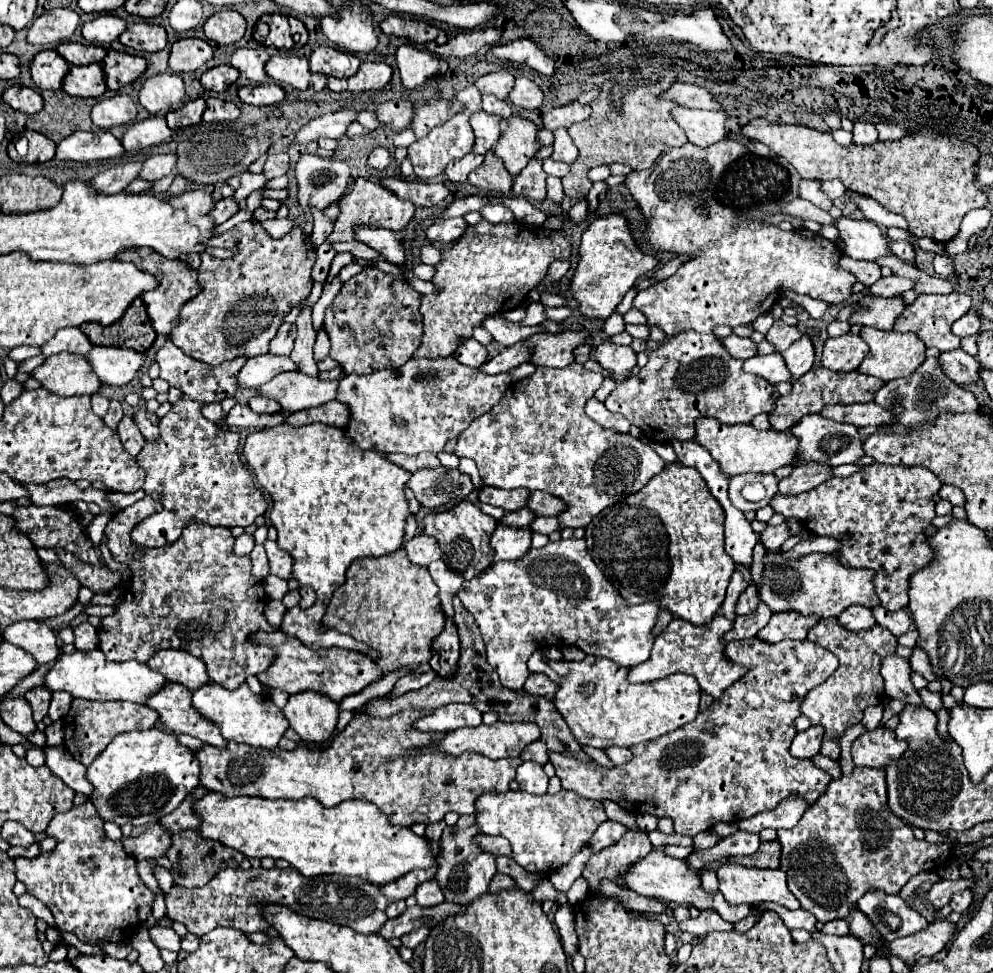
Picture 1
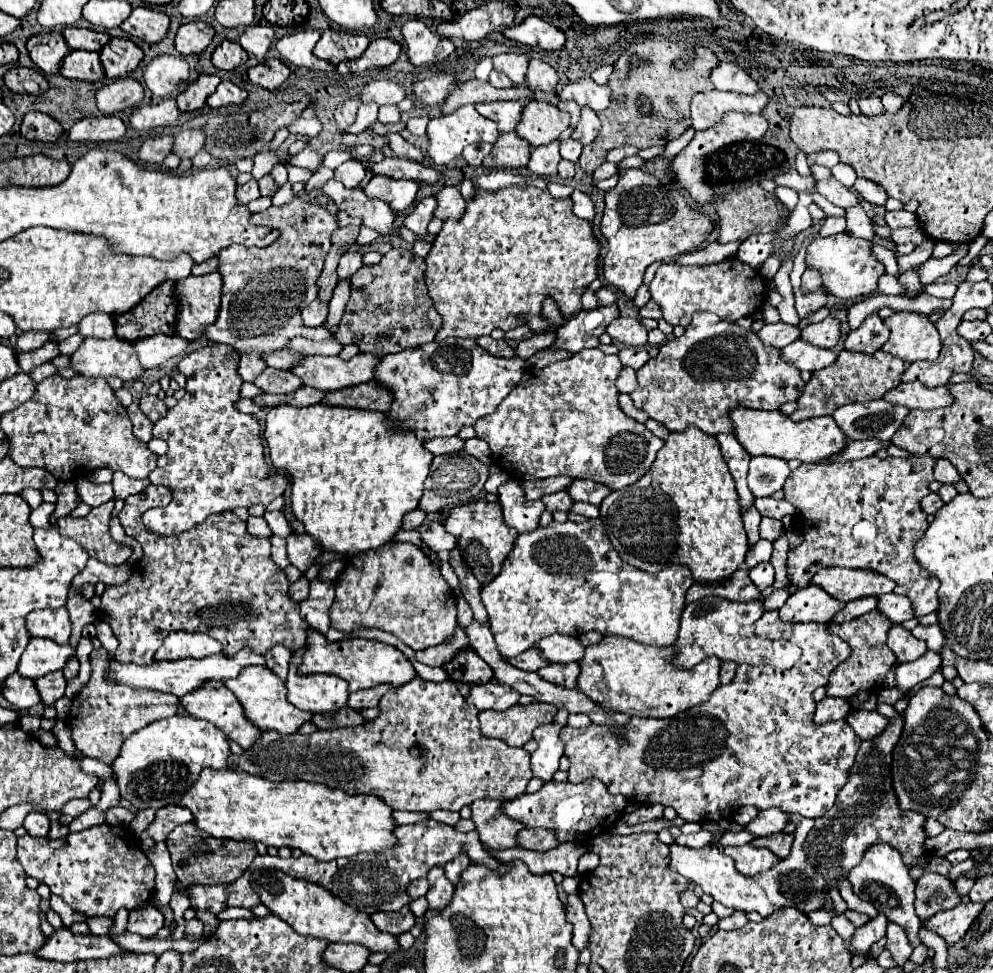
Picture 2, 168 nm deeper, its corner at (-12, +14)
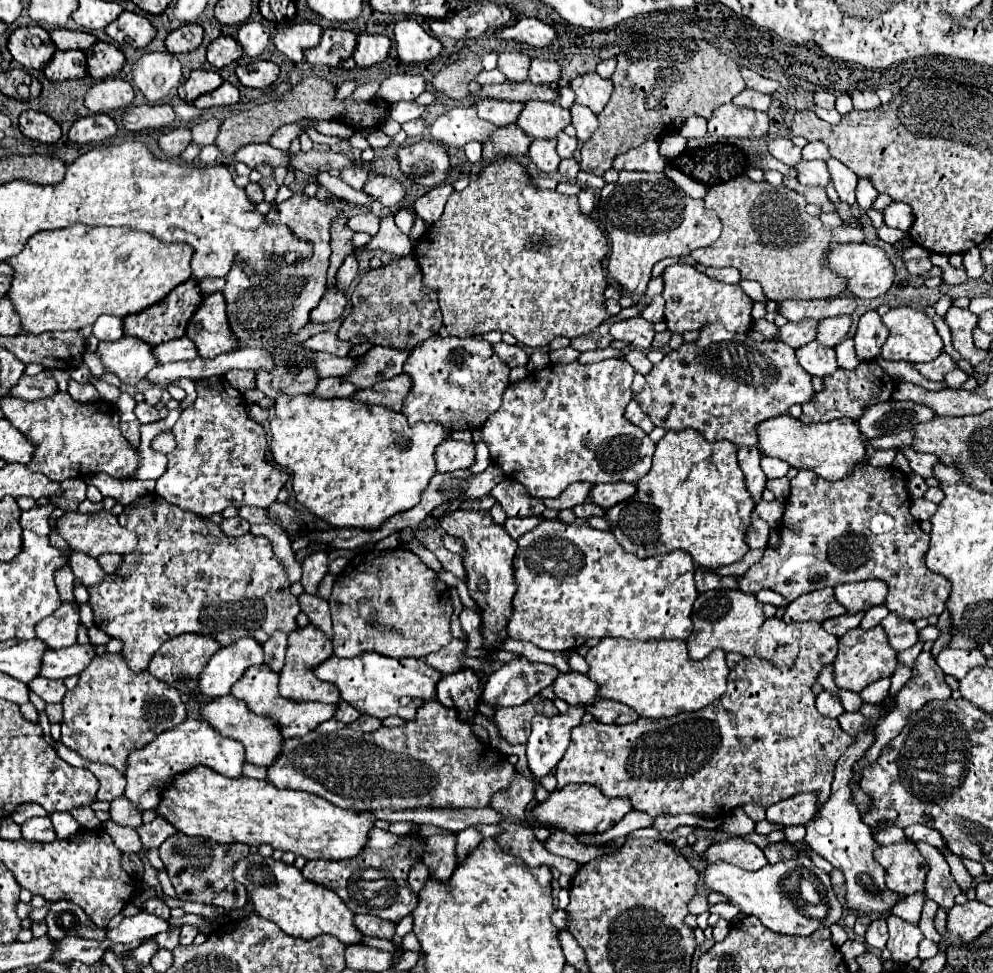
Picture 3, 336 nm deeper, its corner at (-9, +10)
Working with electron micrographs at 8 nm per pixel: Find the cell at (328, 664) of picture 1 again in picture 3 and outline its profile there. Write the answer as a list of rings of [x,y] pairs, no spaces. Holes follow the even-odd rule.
[[[360,654],[360,658],[328,658],[320,666],[314,668],[316,676],[324,682],[334,684],[340,690],[342,700],[360,710],[362,714],[376,716],[380,720],[388,716],[400,716],[404,720],[414,720],[416,710],[424,706],[424,702],[436,698],[436,684],[442,678],[442,672],[428,666],[424,660],[416,658],[384,658],[382,654]],[[400,698],[412,698],[412,704],[402,706]]]

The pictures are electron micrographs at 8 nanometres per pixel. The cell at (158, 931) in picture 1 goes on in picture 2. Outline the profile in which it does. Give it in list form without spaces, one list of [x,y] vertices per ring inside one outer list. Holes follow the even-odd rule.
[[[139,906],[139,910],[129,914],[129,932],[141,934],[145,938],[155,936],[159,928],[165,926],[163,914],[155,906]]]

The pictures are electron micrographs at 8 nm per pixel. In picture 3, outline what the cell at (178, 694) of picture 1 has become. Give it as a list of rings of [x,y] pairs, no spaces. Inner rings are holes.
[[[232,694],[220,696],[220,698],[212,700],[210,704],[206,704],[202,708],[202,714],[204,714],[204,720],[208,720],[212,726],[216,726],[216,730],[220,730],[220,734],[232,736],[234,740],[238,740],[238,742],[244,744],[244,748],[246,748],[246,760],[250,764],[268,768],[280,756],[282,742],[284,742],[284,736],[280,734],[280,728],[268,716],[260,716],[260,714],[250,712],[248,706],[242,700],[234,698]]]

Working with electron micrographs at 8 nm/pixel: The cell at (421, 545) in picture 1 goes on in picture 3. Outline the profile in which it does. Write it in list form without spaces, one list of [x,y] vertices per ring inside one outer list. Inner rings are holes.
[[[444,534],[442,538],[444,538],[444,548],[448,548],[450,552],[456,552],[460,556],[464,556],[464,542],[460,538],[454,538],[450,534]]]

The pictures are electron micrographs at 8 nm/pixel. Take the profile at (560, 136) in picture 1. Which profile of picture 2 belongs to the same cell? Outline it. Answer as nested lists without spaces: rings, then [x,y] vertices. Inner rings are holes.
[[[581,108],[581,120],[577,124],[577,128],[573,130],[573,140],[577,140],[579,144],[591,144],[595,140],[595,136],[599,134],[601,122],[597,118],[597,114],[591,108]]]

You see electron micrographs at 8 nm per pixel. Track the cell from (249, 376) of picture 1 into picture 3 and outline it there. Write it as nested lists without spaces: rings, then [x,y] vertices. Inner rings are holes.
[[[320,332],[320,334],[312,336],[312,338],[308,338],[306,346],[312,348],[312,350],[318,350],[318,352],[330,352],[330,354],[336,354],[336,356],[348,356],[348,352],[352,350],[354,344],[352,342],[342,342],[330,332]]]

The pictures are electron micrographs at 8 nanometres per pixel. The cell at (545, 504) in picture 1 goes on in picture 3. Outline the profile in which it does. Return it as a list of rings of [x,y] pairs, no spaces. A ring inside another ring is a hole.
[[[616,482],[616,484],[596,484],[592,488],[590,500],[602,508],[612,508],[614,504],[628,500],[636,494],[636,484],[628,484],[628,482]]]

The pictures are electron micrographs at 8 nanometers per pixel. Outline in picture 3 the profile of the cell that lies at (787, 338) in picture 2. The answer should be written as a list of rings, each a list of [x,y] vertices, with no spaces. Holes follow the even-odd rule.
[[[804,318],[800,322],[788,322],[786,326],[782,326],[778,340],[784,340],[784,344],[792,348],[800,348],[816,340],[816,334],[818,334],[818,320]]]

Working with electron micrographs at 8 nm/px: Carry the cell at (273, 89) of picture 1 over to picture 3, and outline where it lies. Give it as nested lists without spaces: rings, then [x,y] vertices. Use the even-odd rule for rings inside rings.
[[[254,60],[246,66],[236,68],[238,80],[248,88],[266,88],[278,78],[278,66],[266,60]]]

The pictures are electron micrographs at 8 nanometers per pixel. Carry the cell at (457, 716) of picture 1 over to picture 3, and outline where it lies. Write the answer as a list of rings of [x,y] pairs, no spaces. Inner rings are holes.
[[[520,656],[490,674],[482,690],[482,698],[494,708],[520,706],[536,696],[542,688],[550,686],[558,678],[558,674],[560,672],[554,666],[536,664]]]

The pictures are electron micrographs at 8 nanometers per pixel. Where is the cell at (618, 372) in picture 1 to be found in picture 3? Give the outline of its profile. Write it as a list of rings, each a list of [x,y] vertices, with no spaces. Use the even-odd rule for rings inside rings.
[[[638,316],[638,318],[630,318],[630,320],[614,324],[610,334],[614,336],[614,340],[626,340],[634,348],[648,350],[656,332],[654,332],[654,324],[652,322],[646,322],[644,318]]]

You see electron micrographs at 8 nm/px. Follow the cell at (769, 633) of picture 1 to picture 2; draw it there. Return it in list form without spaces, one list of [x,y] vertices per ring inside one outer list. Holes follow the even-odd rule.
[[[807,586],[805,590],[797,590],[789,596],[785,606],[779,610],[783,622],[821,622],[829,624],[831,618],[843,610],[843,602],[835,600],[823,588]]]

